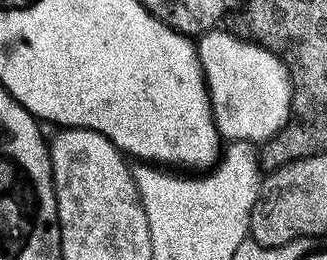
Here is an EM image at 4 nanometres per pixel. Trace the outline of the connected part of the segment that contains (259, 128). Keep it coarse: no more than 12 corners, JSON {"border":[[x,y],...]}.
{"border":[[250,38],[197,43],[224,140],[292,118],[291,72]]}

